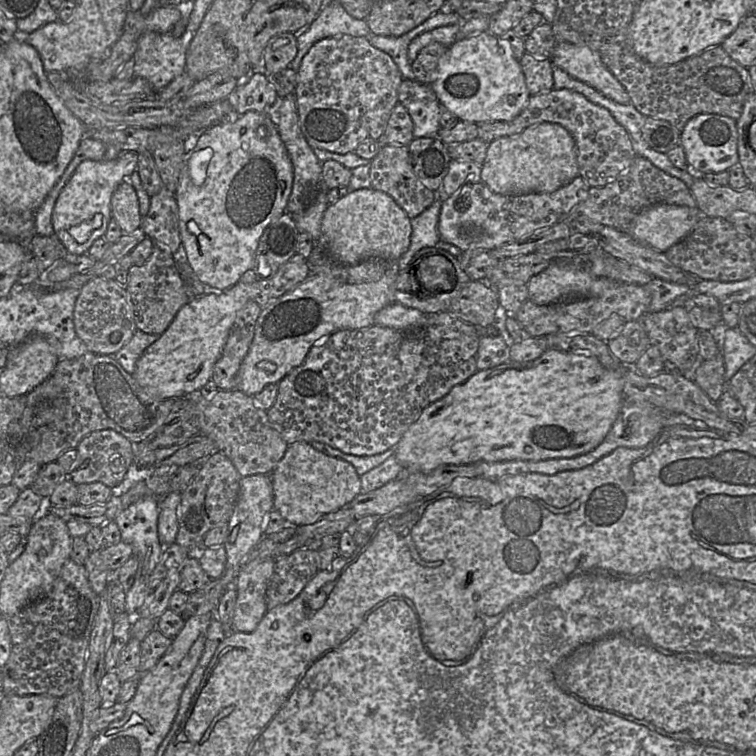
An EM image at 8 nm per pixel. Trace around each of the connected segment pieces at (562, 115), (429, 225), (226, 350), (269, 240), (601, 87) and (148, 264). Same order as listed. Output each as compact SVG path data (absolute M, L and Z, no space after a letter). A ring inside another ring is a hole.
M552 89L549 92L531 95L526 107L512 121L487 121L476 124L478 124L478 137L489 144L495 139L521 133L526 128L542 122L560 124L572 135L576 145L579 175L590 187L601 187L614 180L636 156L627 131L611 113L606 108L591 102L581 93L569 89Z
M442 200L435 201L417 217L411 219L412 234L409 248L395 262L397 269L401 272L407 269L413 262L414 256L423 248L435 247L440 241L438 232L439 215Z
M250 300L238 311L211 376L219 390L236 389L238 372L252 343L261 310L255 300Z
M286 212L267 226L253 258L252 270L258 278L268 279L297 253L299 234L293 217Z
M570 42L555 44L551 61L554 65L579 79L606 97L620 103L631 102L624 86L602 62L597 51Z
M154 244L151 256L143 265L130 267L126 290L133 305L136 329L147 334L161 335L180 308L189 301L186 281L178 271L173 254L157 244Z

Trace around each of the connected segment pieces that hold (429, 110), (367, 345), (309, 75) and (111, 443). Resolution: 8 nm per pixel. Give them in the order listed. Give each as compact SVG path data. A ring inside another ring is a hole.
M438 100L403 102L413 121L414 138L438 137L442 105Z
M447 311L429 314L425 316L425 321L418 321L405 330L371 325L366 328L338 331L312 346L304 362L300 366L293 368L278 383L278 394L275 402L272 407L266 410L268 420L288 445L297 441L308 443L319 441L352 455L366 456L382 453L391 447L395 447L404 432L419 417L424 408L444 397L452 387L465 382L478 371L476 363L479 340L479 332L474 325L462 321Z
M362 36L317 41L303 57L295 90L300 129L311 148L346 154L366 140L378 140L398 100L403 76L392 57Z
M112 429L91 432L80 441L76 450L75 467L66 476L66 479L71 480L76 485L101 482L109 488L115 488L122 482L134 460L132 442Z

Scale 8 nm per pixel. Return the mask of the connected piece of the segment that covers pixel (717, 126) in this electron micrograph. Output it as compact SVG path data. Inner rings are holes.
M713 113L694 116L681 131L680 144L684 149L688 166L696 175L727 171L738 163L736 120L728 116Z

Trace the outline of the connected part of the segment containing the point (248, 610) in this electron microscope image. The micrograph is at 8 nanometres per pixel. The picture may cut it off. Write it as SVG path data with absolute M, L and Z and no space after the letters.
M270 557L255 559L247 565L243 565L239 570L235 579L237 598L232 618L233 631L241 633L253 632L267 613L267 590L274 568L275 557Z

